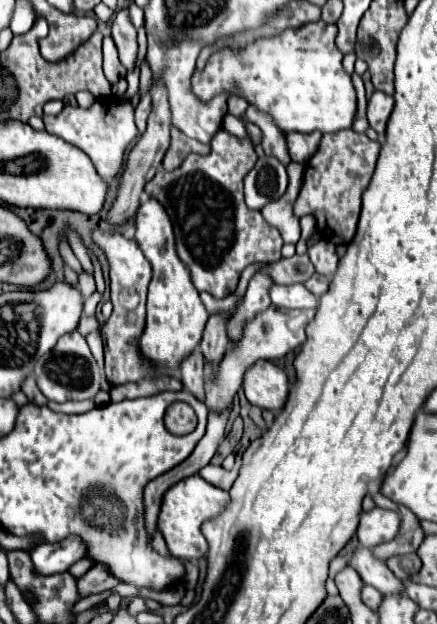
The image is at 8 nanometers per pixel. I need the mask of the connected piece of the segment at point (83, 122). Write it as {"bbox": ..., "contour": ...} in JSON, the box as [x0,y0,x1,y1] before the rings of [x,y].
{"bbox":[42,97,138,181],"contour":[[[108,97],[104,101],[96,99],[96,103],[90,109],[64,105],[64,109],[58,115],[42,115],[42,121],[50,135],[56,135],[56,137],[68,141],[70,145],[78,147],[80,151],[84,151],[90,157],[90,161],[94,163],[96,173],[102,179],[110,181],[110,179],[118,177],[118,173],[124,165],[126,151],[138,137],[132,113],[134,113],[134,109],[130,103],[122,103],[122,101],[116,101],[116,97]]]}

